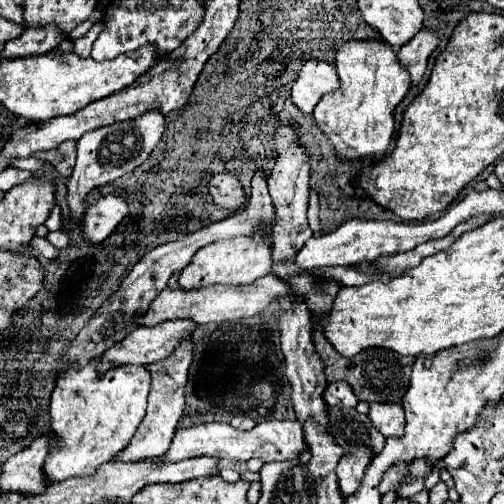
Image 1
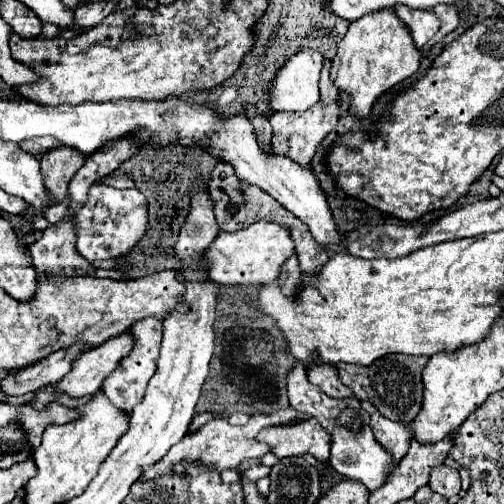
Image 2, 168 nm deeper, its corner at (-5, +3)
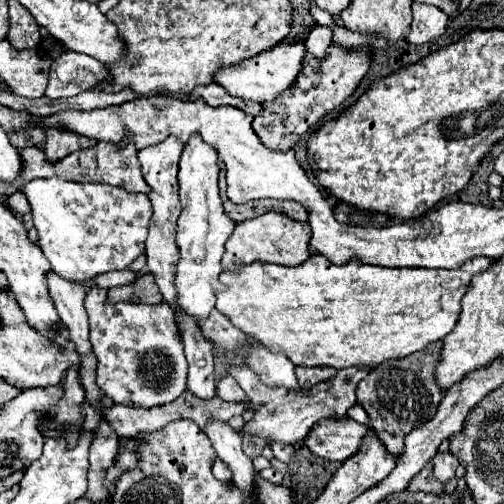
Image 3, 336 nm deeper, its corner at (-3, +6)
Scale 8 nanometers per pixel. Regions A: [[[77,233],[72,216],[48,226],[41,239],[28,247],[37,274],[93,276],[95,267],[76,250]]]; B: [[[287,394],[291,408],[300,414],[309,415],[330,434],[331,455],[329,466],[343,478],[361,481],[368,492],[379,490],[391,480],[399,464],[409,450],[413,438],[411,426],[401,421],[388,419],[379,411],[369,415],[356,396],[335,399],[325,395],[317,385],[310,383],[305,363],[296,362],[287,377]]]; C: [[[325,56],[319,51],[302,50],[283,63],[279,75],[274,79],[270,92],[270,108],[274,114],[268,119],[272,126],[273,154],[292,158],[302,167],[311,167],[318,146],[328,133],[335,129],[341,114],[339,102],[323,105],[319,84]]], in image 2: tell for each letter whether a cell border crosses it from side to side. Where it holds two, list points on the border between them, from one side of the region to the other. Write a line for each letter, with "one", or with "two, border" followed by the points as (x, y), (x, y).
A: one
B: two, border (371, 415), (370, 426), (373, 435), (387, 448), (397, 462)
C: two, border (319, 102), (305, 110), (275, 112)

